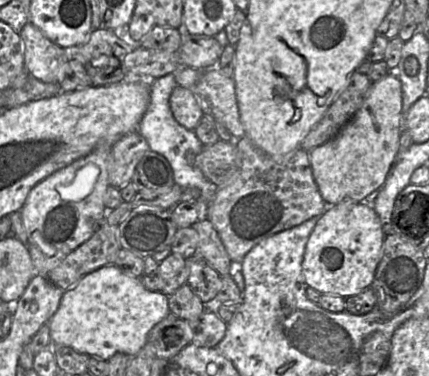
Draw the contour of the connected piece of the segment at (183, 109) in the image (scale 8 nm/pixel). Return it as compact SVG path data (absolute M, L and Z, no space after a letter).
M177 85L169 98L175 120L188 130L194 130L204 116L197 96L188 88Z

